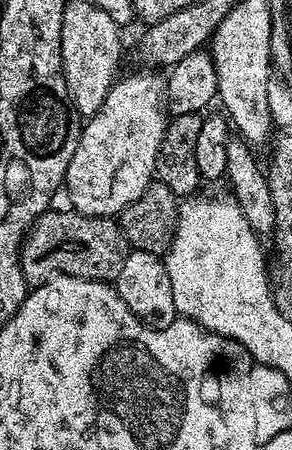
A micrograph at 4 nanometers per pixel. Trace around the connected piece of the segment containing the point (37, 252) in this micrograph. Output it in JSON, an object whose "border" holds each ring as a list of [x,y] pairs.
{"border":[[[51,208],[36,220],[21,248],[21,268],[31,287],[40,287],[54,277],[84,277],[114,282],[130,251],[128,240],[113,217],[86,216],[72,208]]]}

